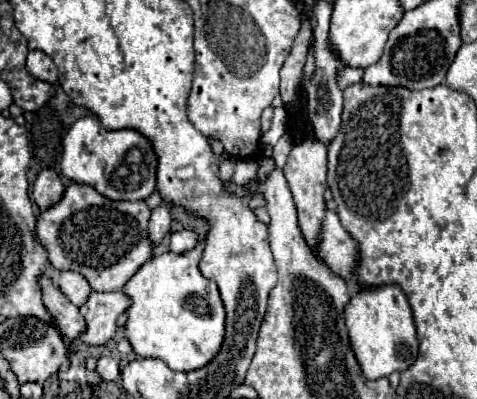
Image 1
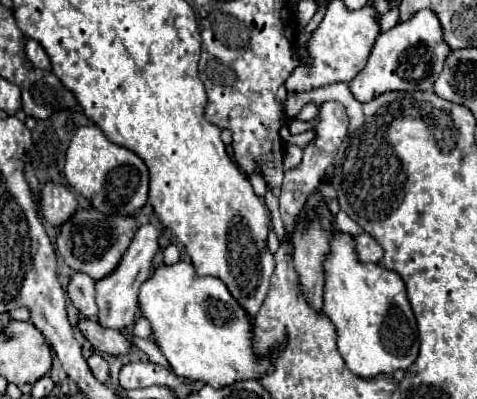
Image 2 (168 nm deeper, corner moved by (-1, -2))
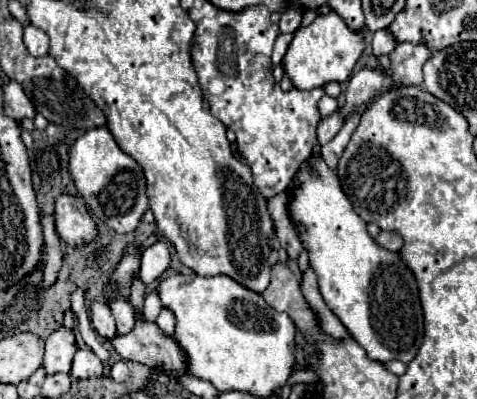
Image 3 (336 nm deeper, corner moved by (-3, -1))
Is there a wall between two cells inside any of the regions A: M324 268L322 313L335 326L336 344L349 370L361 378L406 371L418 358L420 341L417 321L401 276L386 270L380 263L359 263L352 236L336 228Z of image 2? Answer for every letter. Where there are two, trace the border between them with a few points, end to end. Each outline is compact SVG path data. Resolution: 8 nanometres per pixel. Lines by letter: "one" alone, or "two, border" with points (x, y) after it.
A: one

